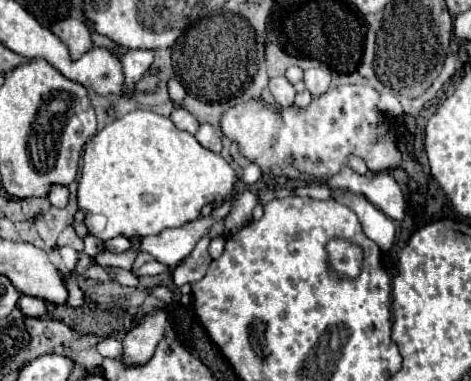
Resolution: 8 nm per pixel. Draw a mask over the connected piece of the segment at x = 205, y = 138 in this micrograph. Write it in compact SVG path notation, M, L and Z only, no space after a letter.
M201 124L201 128L195 134L195 138L199 140L201 146L205 146L205 148L209 148L213 152L221 152L223 150L223 138L211 124Z

